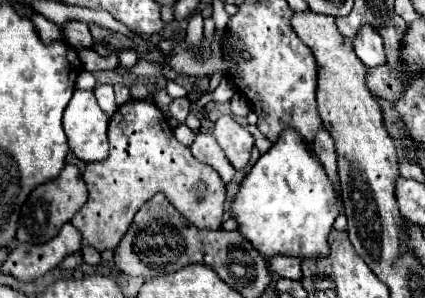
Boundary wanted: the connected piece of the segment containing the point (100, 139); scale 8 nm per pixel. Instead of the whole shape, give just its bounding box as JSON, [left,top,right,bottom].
[64,90,108,162]

